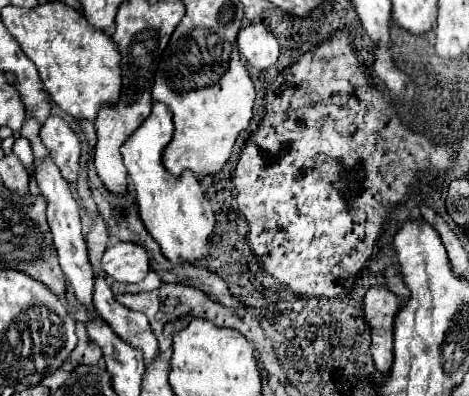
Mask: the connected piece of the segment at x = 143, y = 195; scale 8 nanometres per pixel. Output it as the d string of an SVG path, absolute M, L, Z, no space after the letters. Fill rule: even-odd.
M154 103L150 117L128 137L120 147L124 165L128 169L130 181L136 193L136 205L140 219L148 233L156 239L166 259L172 263L194 263L208 255L208 235L214 229L214 211L210 201L204 197L198 179L192 171L182 171L180 177L174 177L162 163L162 153L170 143L174 133L172 113L166 105Z

